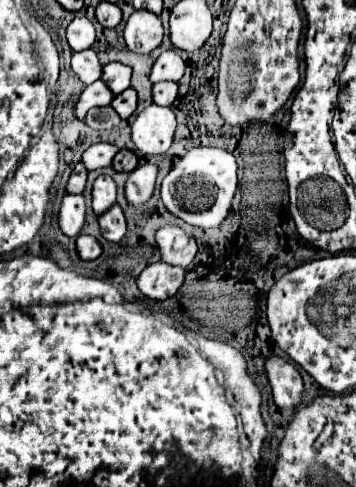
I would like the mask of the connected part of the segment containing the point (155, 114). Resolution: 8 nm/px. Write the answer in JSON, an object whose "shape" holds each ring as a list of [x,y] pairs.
{"shape":[[[150,104],[132,124],[132,140],[142,154],[166,154],[176,132],[172,108]]]}

